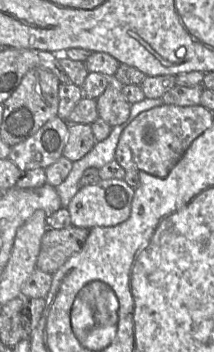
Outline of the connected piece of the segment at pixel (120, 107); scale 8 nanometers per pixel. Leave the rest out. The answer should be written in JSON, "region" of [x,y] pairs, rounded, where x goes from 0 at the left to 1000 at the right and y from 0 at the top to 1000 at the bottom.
{"region":[[[519,222],[519,239],[449,281],[458,335],[519,361],[570,352],[607,321],[607,293],[579,278],[561,244]]]}

